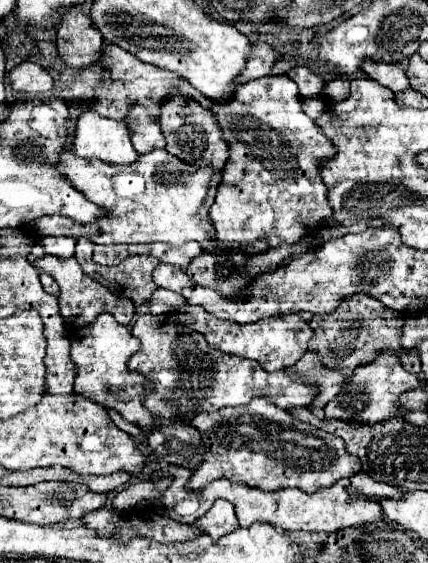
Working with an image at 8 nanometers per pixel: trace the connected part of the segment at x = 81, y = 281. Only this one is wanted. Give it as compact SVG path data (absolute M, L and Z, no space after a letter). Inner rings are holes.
M46 255L46 257L38 259L38 261L34 261L32 265L34 265L38 271L48 273L48 275L58 283L58 287L60 287L60 295L58 295L60 313L62 313L64 325L66 325L68 329L74 329L74 331L76 331L76 329L82 329L82 327L86 327L88 323L92 323L100 313L110 313L110 315L114 315L114 319L116 319L118 323L122 323L122 325L128 325L128 323L132 321L132 317L134 317L134 305L130 303L130 299L118 297L118 295L114 295L108 287L102 287L98 281L90 279L90 277L82 271L80 263L78 263L74 257L70 257L70 259L60 259L60 257L54 257L54 255Z

